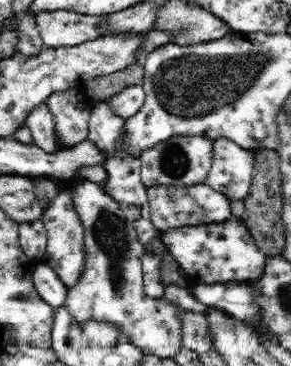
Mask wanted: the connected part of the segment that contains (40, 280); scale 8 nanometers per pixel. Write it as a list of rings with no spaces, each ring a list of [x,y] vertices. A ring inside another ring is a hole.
[[[41,260],[37,263],[33,273],[35,290],[39,296],[54,308],[63,306],[67,300],[69,289],[60,279],[53,265]]]

